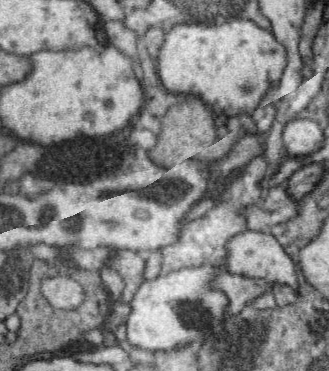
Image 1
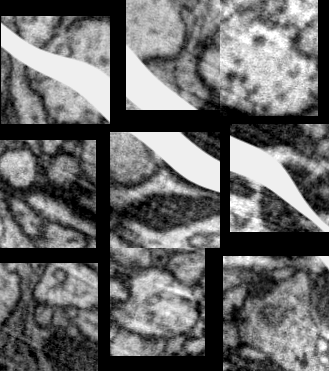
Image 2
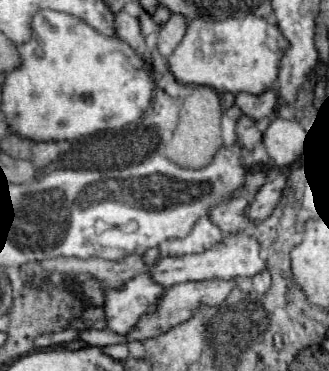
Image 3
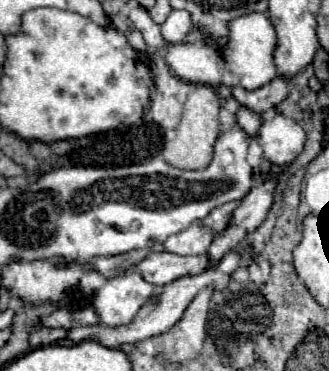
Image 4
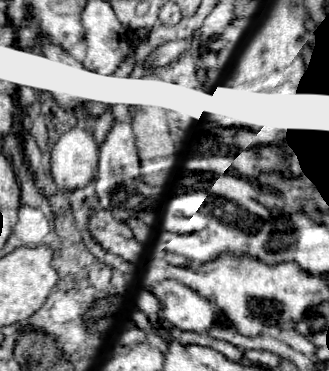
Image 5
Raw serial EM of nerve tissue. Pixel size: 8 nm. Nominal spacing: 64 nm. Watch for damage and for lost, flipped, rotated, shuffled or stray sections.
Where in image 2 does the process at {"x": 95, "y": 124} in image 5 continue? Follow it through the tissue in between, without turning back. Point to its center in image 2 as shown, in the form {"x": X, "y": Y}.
{"x": 63, "y": 172}

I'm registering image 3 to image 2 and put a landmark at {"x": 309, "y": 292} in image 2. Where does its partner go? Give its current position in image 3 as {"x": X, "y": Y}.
{"x": 17, "y": 278}

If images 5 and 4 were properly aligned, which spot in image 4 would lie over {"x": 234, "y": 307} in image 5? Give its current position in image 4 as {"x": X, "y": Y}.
{"x": 65, "y": 291}

